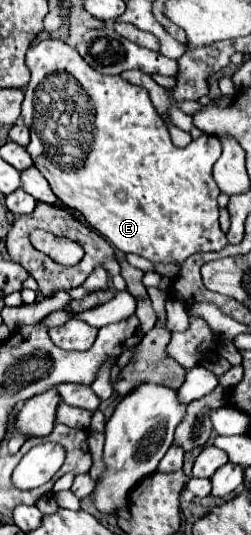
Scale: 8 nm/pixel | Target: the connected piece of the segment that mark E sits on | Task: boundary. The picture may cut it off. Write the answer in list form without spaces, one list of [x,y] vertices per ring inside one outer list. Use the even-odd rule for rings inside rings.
[[[49,38],[31,46],[27,52],[27,66],[31,70],[31,80],[21,110],[21,118],[31,130],[27,152],[41,174],[47,176],[53,194],[67,208],[81,212],[87,224],[103,234],[117,250],[125,254],[133,252],[153,264],[183,262],[195,252],[219,251],[228,244],[226,235],[219,228],[219,188],[211,176],[213,164],[221,156],[221,140],[217,136],[201,134],[185,148],[173,146],[169,132],[143,86],[129,84],[121,76],[105,76],[93,70],[79,52],[63,40]],[[117,192],[123,192],[125,196],[117,198]]]

